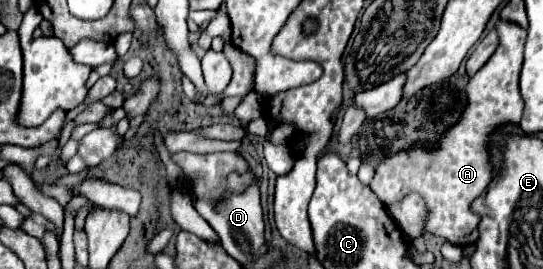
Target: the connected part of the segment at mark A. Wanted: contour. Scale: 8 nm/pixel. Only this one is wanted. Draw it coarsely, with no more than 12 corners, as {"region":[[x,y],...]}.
{"region":[[500,18],[494,56],[436,148],[386,158],[384,204],[418,192],[424,232],[474,244],[492,180],[488,134],[518,124],[526,28]]}

